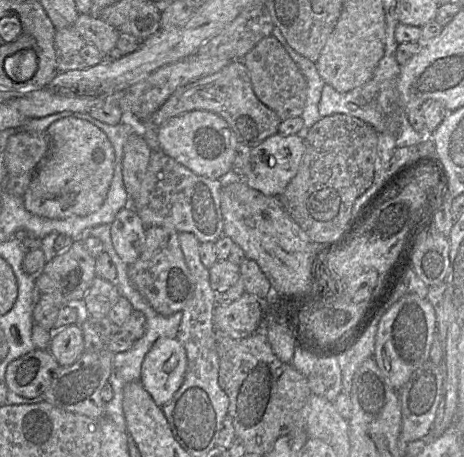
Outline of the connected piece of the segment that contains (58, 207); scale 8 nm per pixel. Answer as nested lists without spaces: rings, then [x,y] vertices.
[[[73,116],[53,122],[47,128],[46,134],[49,138],[49,150],[33,171],[29,185],[18,197],[19,205],[34,215],[50,219],[94,213],[101,207],[113,178],[115,152],[111,142],[94,124]]]

